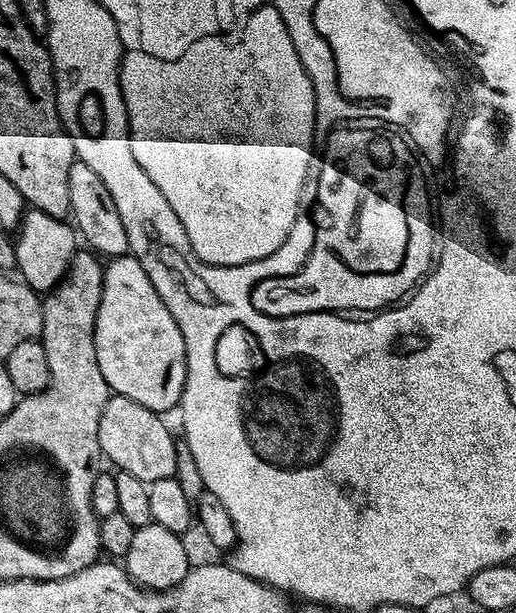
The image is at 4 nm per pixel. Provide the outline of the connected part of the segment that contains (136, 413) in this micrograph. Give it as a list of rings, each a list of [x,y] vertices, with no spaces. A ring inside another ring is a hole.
[[[115,395],[109,396],[106,407],[102,411],[102,419],[98,423],[98,443],[101,454],[108,457],[121,473],[129,473],[145,483],[154,479],[166,479],[176,476],[176,443],[168,430],[165,418],[159,413],[142,407],[142,403],[134,403],[134,399],[126,399]]]

